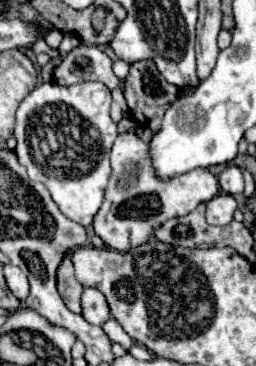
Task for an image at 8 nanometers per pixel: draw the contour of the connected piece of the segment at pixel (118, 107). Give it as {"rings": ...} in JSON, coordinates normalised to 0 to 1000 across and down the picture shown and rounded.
{"rings":[[[313,120],[281,142],[266,142],[258,158],[234,169],[234,180],[211,191],[211,219],[234,235],[281,235],[320,219],[398,224],[438,251],[438,295],[430,295],[438,328],[461,333],[469,322],[508,317],[500,284],[469,246],[469,219],[438,197],[438,164],[383,126]]]}

